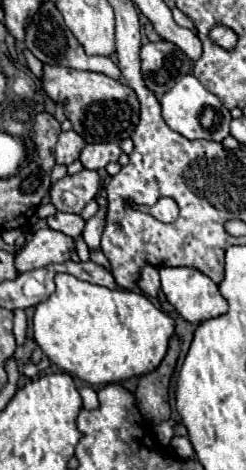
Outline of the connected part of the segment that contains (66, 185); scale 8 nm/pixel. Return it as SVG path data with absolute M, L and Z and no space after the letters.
M83 169L77 175L65 175L51 189L51 203L63 213L81 213L83 207L97 197L99 175L97 171Z

